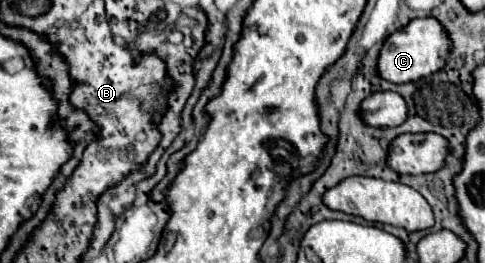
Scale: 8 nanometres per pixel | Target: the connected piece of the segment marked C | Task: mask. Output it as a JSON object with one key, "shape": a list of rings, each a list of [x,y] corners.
{"shape":[[[429,16],[429,18],[421,18],[421,20],[411,20],[405,28],[391,34],[387,38],[385,46],[381,48],[379,74],[385,80],[395,82],[395,84],[417,82],[421,78],[427,78],[431,74],[443,70],[449,52],[451,52],[449,32],[445,30],[445,26],[437,18]]]}

